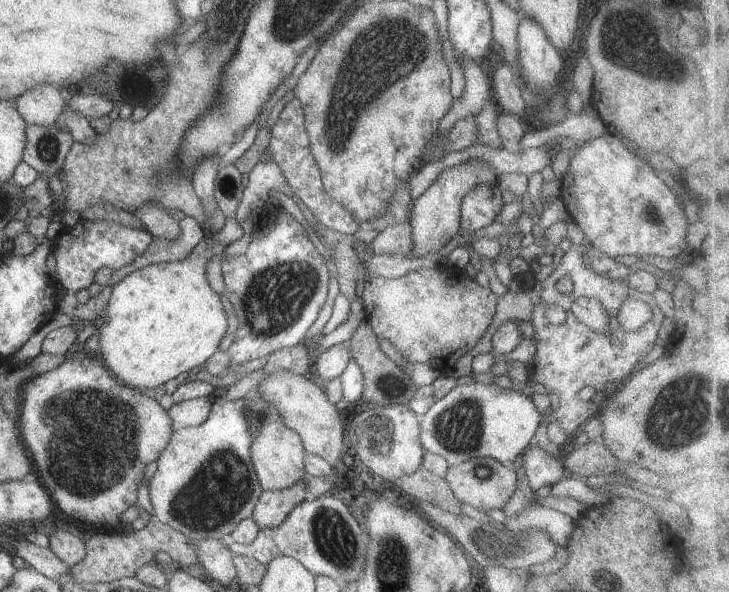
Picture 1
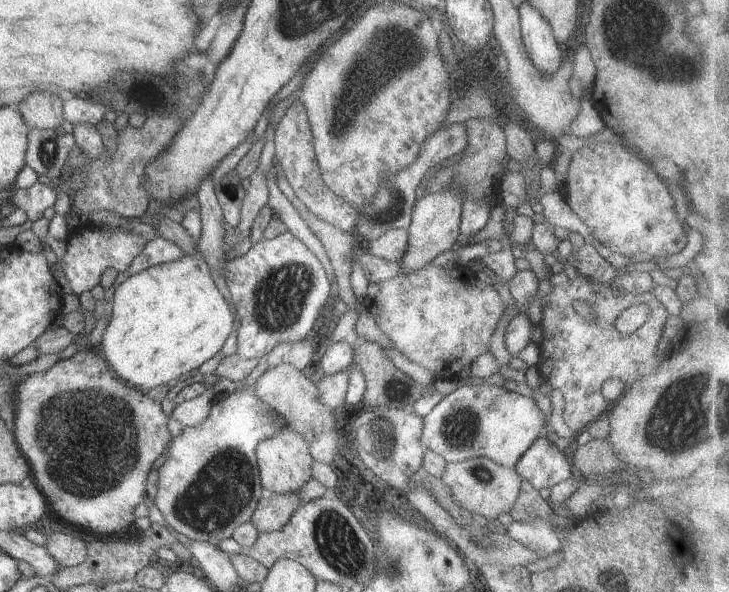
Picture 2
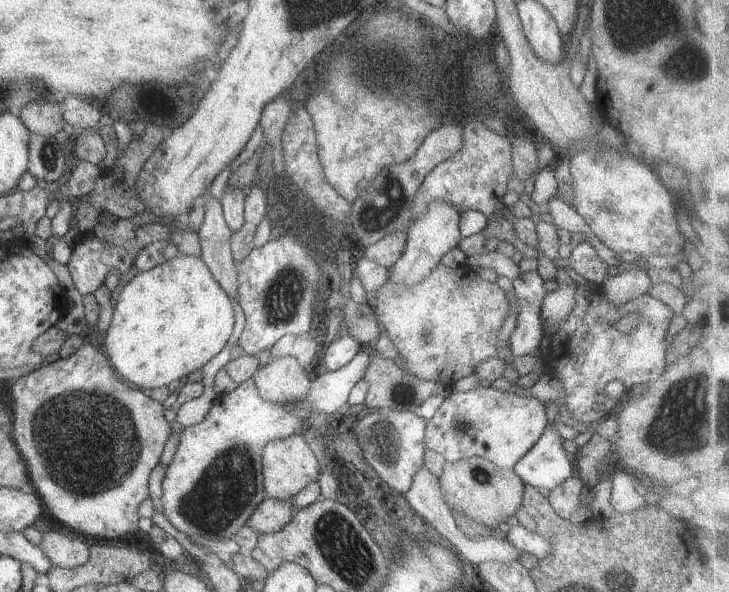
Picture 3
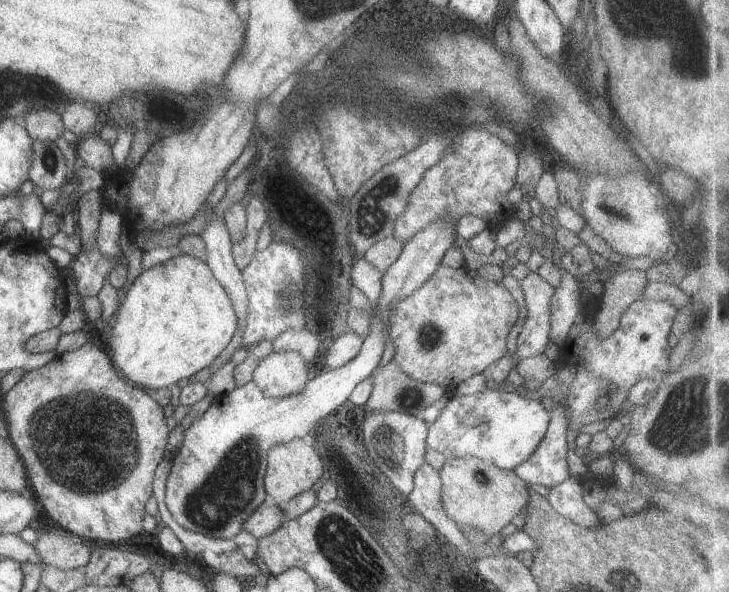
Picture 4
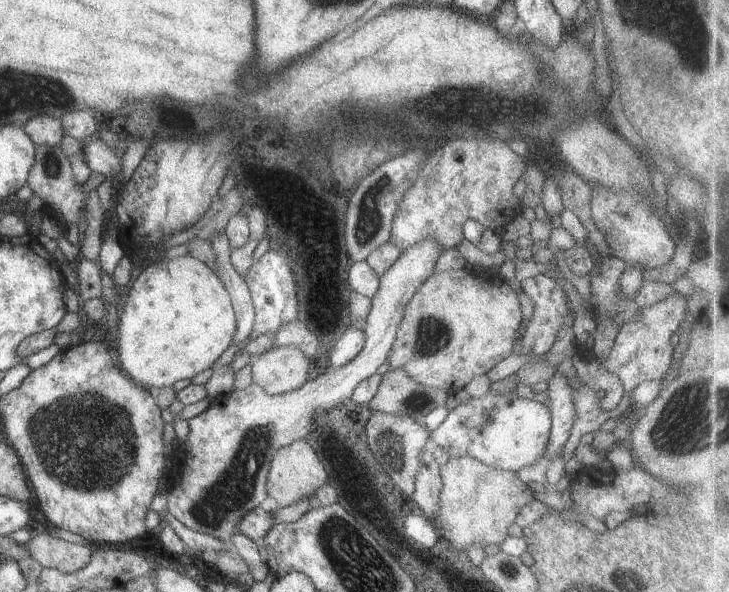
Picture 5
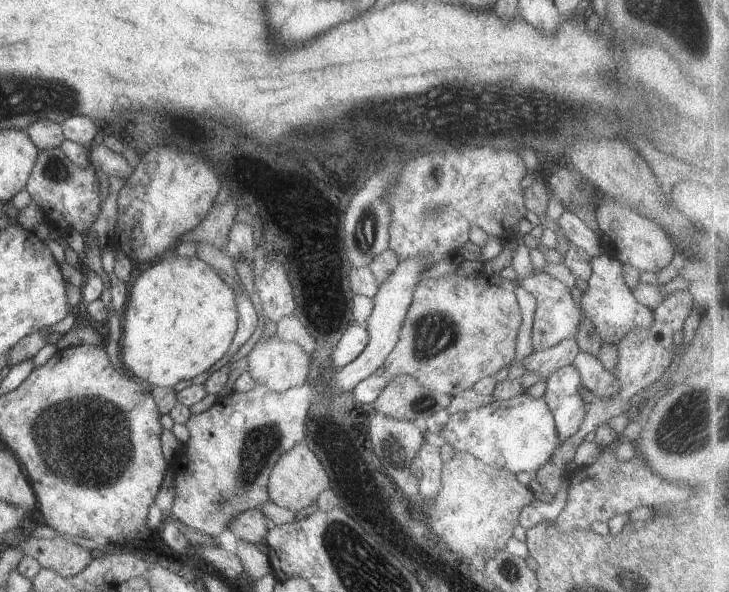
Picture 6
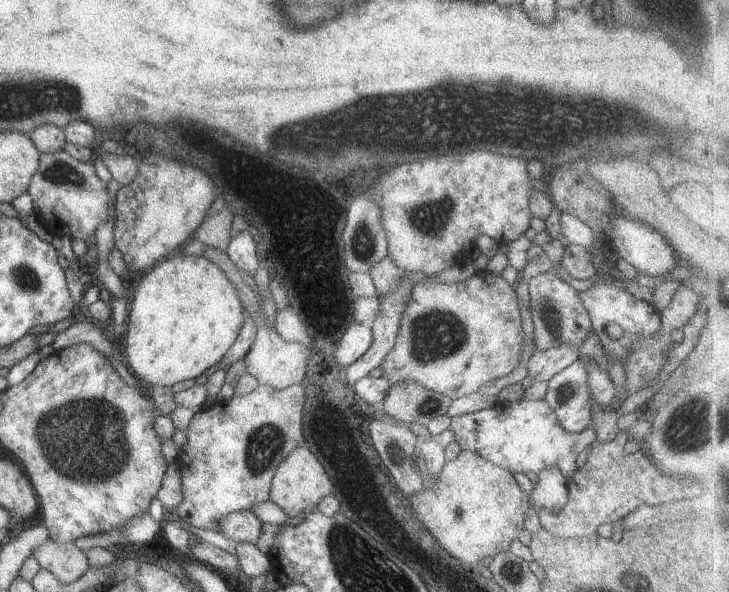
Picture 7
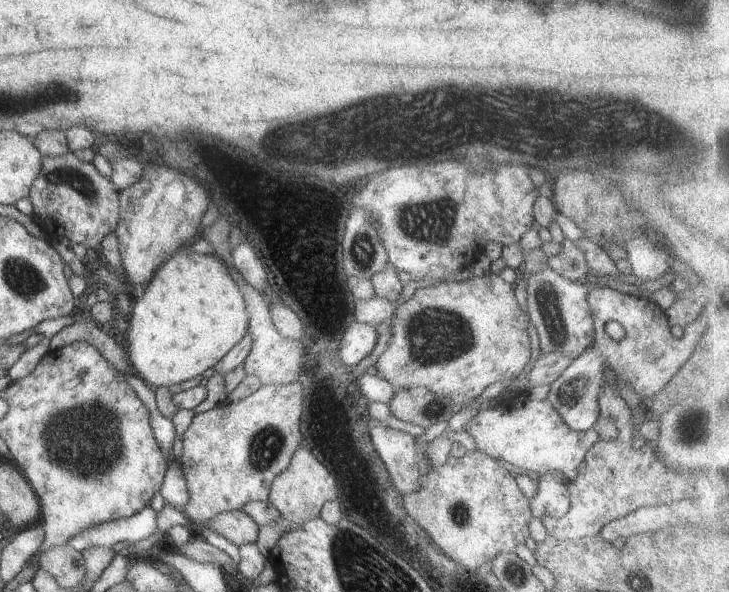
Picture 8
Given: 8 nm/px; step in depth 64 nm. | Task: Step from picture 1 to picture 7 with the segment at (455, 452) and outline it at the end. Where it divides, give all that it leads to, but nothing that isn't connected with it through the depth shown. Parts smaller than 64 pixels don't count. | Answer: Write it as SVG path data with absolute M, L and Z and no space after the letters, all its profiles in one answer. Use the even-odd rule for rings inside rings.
M525 396L513 401L498 401L494 407L451 418L448 428L456 434L462 450L478 453L483 459L512 473L534 476L545 468L559 468L567 480L578 470L577 456L597 440L592 426L582 432L568 432L545 399L530 400Z

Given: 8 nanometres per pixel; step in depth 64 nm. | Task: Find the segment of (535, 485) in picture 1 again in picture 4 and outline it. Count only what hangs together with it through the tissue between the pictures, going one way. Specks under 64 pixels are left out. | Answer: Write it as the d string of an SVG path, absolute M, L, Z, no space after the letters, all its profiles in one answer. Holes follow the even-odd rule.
M562 403L562 406L556 404L551 411L551 419L542 442L535 448L534 454L530 455L528 460L525 460L514 469L515 473L528 485L538 484L538 486L552 488L570 478L568 464L570 444L566 442L566 436L568 436L566 432L568 432L568 418L570 418L571 412L567 415L564 406L564 403Z

